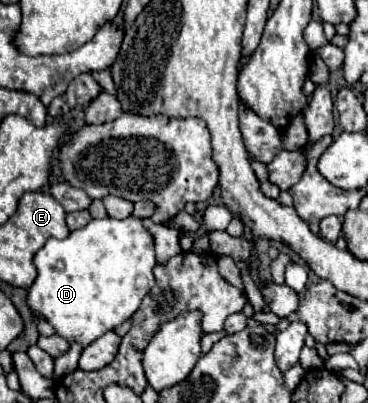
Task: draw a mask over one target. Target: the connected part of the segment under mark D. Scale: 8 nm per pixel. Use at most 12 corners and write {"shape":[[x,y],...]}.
{"shape":[[140,218],[90,220],[36,252],[26,302],[86,346],[154,286]]}

